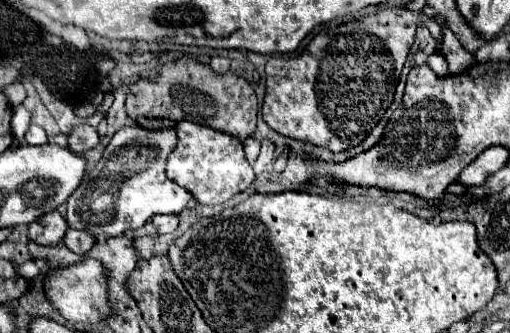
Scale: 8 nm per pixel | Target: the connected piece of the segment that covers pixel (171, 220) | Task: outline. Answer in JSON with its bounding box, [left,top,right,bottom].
[151,215,179,235]

